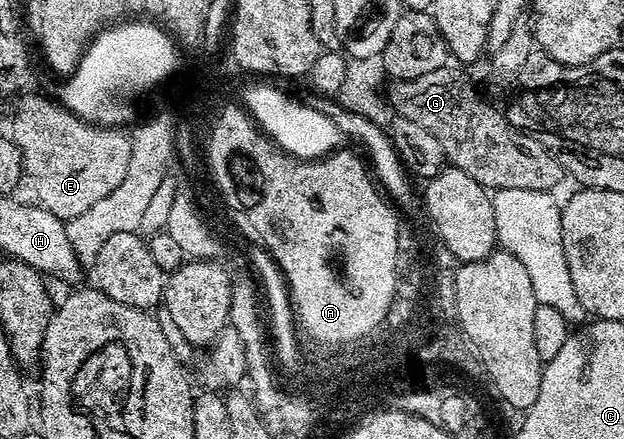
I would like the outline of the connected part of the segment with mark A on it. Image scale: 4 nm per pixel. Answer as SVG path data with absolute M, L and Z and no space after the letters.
M234 104L231 108L225 107L225 110L226 113L223 114L222 120L218 122L218 127L214 131L214 139L211 142L211 160L214 163L215 173L218 174L219 184L222 185L222 189L225 189L226 197L229 197L230 205L234 208L234 216L238 218L238 224L242 225L242 229L251 237L258 238L258 242L262 244L263 248L271 252L274 259L280 260L282 265L286 265L290 277L289 285L292 287L290 298L298 301L298 313L302 313L302 323L299 326L301 332L303 334L306 332L310 341L320 341L322 343L340 343L346 341L347 338L358 336L359 333L365 333L366 329L382 317L383 309L386 309L387 301L390 301L391 289L393 289L394 219L385 207L386 199L380 192L375 178L368 172L364 161L364 166L362 166L361 159L352 153L334 151L317 160L301 160L291 156L285 150L279 148L258 127L254 118L245 108Z

